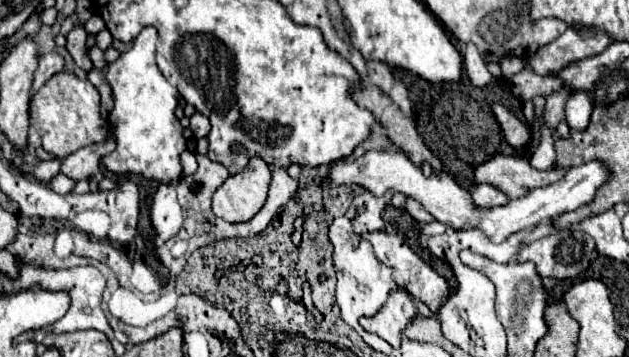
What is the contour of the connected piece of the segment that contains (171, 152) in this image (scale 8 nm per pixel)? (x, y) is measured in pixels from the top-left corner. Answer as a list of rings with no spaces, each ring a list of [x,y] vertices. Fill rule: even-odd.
[[[145,27],[133,41],[133,47],[107,69],[107,81],[113,89],[115,107],[109,113],[109,125],[113,133],[115,125],[115,149],[105,155],[101,163],[117,175],[135,173],[145,179],[159,179],[161,183],[171,183],[181,177],[179,155],[185,151],[183,127],[175,117],[175,107],[179,103],[179,91],[171,85],[155,63],[155,27]]]

